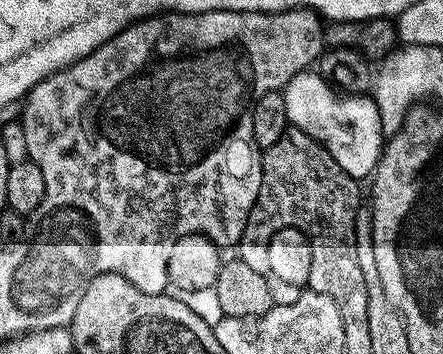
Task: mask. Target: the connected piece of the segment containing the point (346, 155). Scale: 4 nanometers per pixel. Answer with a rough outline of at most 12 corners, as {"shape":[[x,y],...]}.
{"shape":[[321,76],[284,78],[285,113],[358,182],[381,159],[382,109]]}

